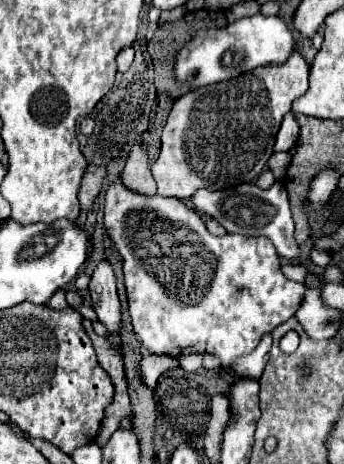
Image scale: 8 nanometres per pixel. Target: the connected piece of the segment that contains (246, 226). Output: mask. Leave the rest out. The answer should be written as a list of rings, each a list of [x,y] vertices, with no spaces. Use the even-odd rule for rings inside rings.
[[[276,181],[270,189],[262,191],[256,185],[250,183],[250,197],[248,195],[228,195],[226,191],[196,191],[190,197],[192,207],[210,217],[216,219],[228,233],[240,233],[248,237],[270,237],[280,257],[298,257],[300,249],[294,241],[294,219],[290,211],[288,193],[282,185],[282,181]]]

